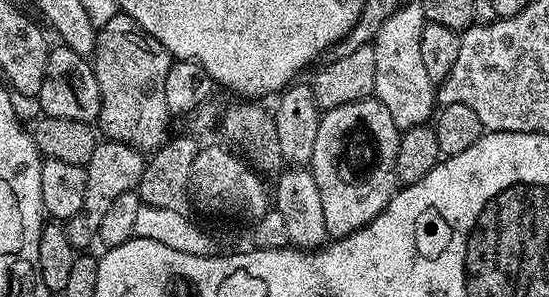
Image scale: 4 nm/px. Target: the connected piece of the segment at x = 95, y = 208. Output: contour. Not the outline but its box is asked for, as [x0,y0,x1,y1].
[64,139,146,250]

